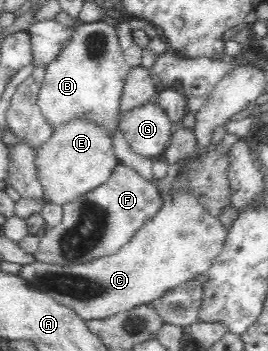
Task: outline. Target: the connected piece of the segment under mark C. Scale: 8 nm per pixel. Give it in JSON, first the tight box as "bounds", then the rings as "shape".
{"bounds":[17,193,227,323],"shape":[[[172,193],[157,216],[116,254],[71,266],[34,261],[21,265],[17,276],[30,288],[75,311],[87,323],[150,304],[169,290],[206,274],[221,253],[227,234],[220,220],[210,216],[197,199],[187,193]]]}

